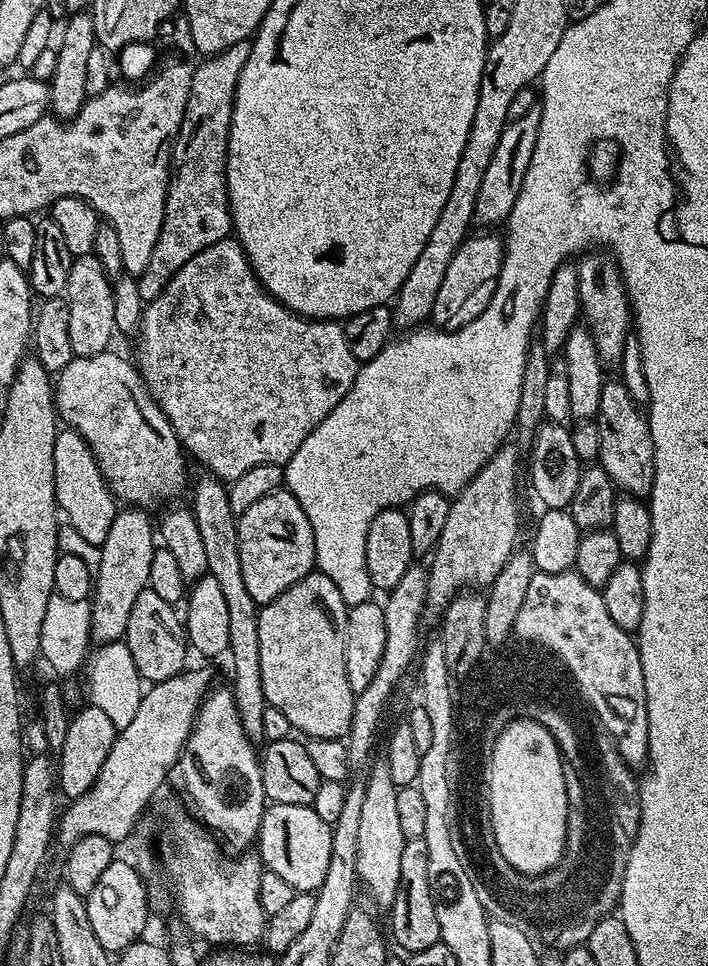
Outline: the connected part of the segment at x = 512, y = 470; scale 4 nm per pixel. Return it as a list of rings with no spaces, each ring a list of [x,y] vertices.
[[[501,446],[490,459],[484,463],[482,470],[460,492],[455,493],[450,514],[446,514],[446,527],[442,538],[438,538],[431,553],[432,565],[427,565],[428,585],[425,598],[427,607],[443,610],[459,592],[465,590],[484,590],[495,582],[499,571],[518,548],[516,531],[520,528],[520,508],[516,505],[516,483],[520,480],[520,456],[509,446]]]

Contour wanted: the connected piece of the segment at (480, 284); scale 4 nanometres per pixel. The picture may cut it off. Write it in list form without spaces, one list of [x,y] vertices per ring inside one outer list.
[[[469,235],[464,244],[458,246],[454,258],[450,258],[450,267],[442,277],[442,286],[438,286],[430,317],[431,327],[439,328],[441,332],[453,332],[474,322],[474,318],[478,318],[478,314],[490,306],[490,298],[494,298],[503,261],[504,241],[499,235]]]

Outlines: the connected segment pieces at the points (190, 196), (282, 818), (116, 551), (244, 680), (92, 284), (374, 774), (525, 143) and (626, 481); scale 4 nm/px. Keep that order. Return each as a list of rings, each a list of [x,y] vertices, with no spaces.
[[[251,39],[238,42],[234,46],[230,46],[225,52],[220,52],[217,56],[209,56],[201,59],[199,63],[193,67],[192,81],[190,82],[190,98],[186,102],[186,114],[182,118],[182,126],[180,133],[176,135],[176,141],[172,147],[172,163],[168,169],[168,193],[166,194],[166,202],[164,203],[164,217],[162,218],[162,230],[158,234],[158,242],[154,242],[154,254],[150,254],[150,262],[146,266],[146,270],[137,279],[138,294],[145,302],[158,298],[158,294],[162,294],[162,290],[166,290],[168,283],[174,278],[174,274],[178,270],[182,270],[182,266],[186,266],[186,262],[190,262],[190,258],[194,258],[194,254],[198,254],[202,250],[206,250],[206,246],[214,246],[214,242],[229,239],[232,232],[232,207],[228,205],[228,187],[226,186],[226,158],[228,157],[228,131],[230,130],[230,118],[234,110],[234,94],[238,86],[238,78],[242,74],[242,66],[246,66],[246,58],[250,58],[250,50],[252,49]]]
[[[269,803],[260,823],[258,855],[267,871],[290,882],[293,893],[315,893],[322,886],[322,878],[326,878],[326,870],[330,867],[331,841],[332,825],[322,822],[322,818],[318,818],[318,814],[309,805]]]
[[[136,506],[117,511],[110,526],[110,534],[106,534],[106,542],[99,545],[100,565],[97,563],[94,568],[90,603],[92,634],[100,644],[123,641],[126,622],[130,622],[130,609],[138,599],[138,594],[142,594],[148,587],[150,558],[154,558],[154,550],[158,544],[154,539],[153,517],[151,520],[144,512],[147,511]]]
[[[211,474],[195,477],[191,485],[192,501],[190,507],[198,522],[198,530],[202,534],[202,542],[206,545],[206,566],[208,575],[215,578],[226,597],[226,610],[230,614],[230,642],[226,653],[232,659],[232,681],[230,687],[234,694],[234,702],[238,710],[238,718],[242,722],[242,730],[254,742],[264,740],[262,722],[268,709],[268,699],[262,690],[262,658],[258,651],[258,606],[254,598],[250,598],[250,590],[246,590],[246,581],[242,578],[242,558],[238,554],[237,517],[230,510],[228,489],[225,481],[216,479]]]
[[[77,256],[70,266],[70,278],[64,296],[70,306],[70,343],[75,357],[93,356],[109,351],[112,336],[117,335],[114,322],[114,280],[107,276],[102,262],[96,257]]]
[[[373,763],[372,772],[367,773],[368,785],[366,798],[362,802],[362,818],[358,825],[358,858],[356,859],[356,874],[361,885],[368,887],[368,896],[384,910],[391,909],[398,882],[402,874],[402,846],[404,835],[402,825],[398,822],[398,794],[396,784],[390,778],[387,763]]]
[[[532,108],[527,110],[522,118],[508,122],[502,130],[502,138],[498,138],[498,146],[494,149],[494,155],[490,157],[490,167],[486,169],[486,175],[482,178],[478,202],[474,202],[472,219],[477,225],[503,225],[510,210],[514,210],[514,202],[518,202],[518,194],[522,191],[522,182],[526,178],[526,170],[530,170],[530,158],[534,158],[539,125],[540,113],[536,108]]]
[[[605,379],[594,423],[598,426],[599,467],[610,474],[621,493],[639,498],[651,497],[654,486],[654,438],[650,434],[645,409],[630,398],[630,390],[626,390],[620,379]]]

